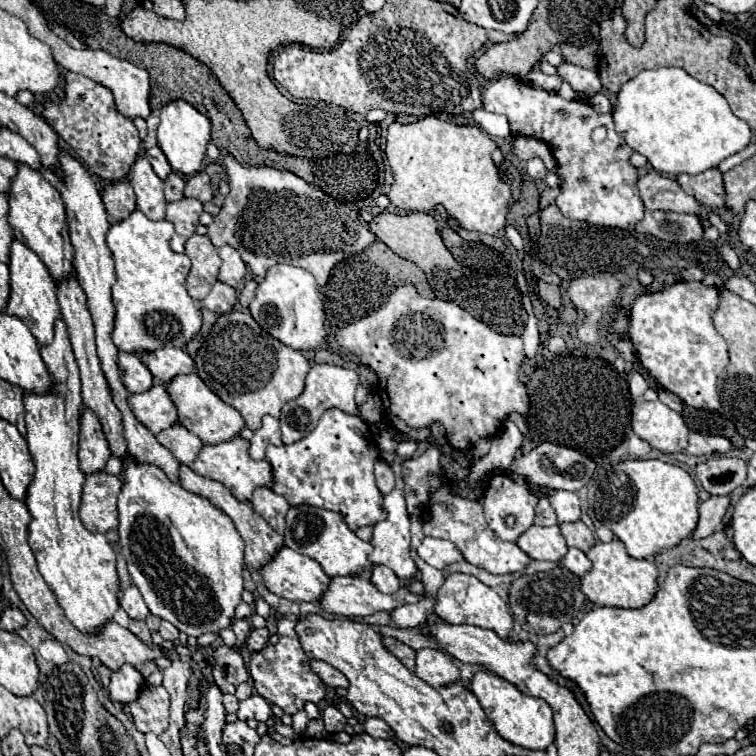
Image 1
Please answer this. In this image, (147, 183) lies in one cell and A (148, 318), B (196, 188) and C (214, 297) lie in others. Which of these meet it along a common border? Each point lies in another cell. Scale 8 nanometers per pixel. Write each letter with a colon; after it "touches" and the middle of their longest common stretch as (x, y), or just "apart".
A: touches (148, 217)
B: apart
C: apart

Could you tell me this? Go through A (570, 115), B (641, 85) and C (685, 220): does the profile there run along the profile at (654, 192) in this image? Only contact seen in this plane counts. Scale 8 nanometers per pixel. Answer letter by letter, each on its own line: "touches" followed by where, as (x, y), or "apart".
A: touches (639, 194)
B: touches (662, 172)
C: touches (673, 211)

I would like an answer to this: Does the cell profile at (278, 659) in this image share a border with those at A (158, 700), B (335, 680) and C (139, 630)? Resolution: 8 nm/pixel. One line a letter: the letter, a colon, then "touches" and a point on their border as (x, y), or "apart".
A: apart
B: touches (317, 673)
C: apart

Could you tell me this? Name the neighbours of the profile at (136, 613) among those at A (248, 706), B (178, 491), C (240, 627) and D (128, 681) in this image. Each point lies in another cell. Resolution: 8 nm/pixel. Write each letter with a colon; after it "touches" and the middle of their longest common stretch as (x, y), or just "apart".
A: apart
B: touches (142, 597)
C: apart
D: apart

